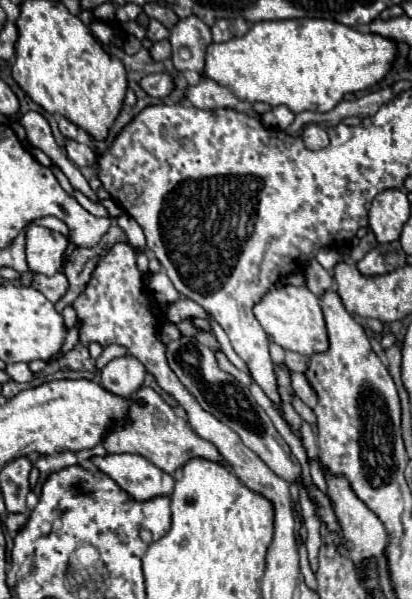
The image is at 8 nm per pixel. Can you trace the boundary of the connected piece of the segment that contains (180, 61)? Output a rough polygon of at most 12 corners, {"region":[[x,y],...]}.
{"region":[[197,16],[177,22],[169,38],[173,66],[205,68],[211,30]]}

